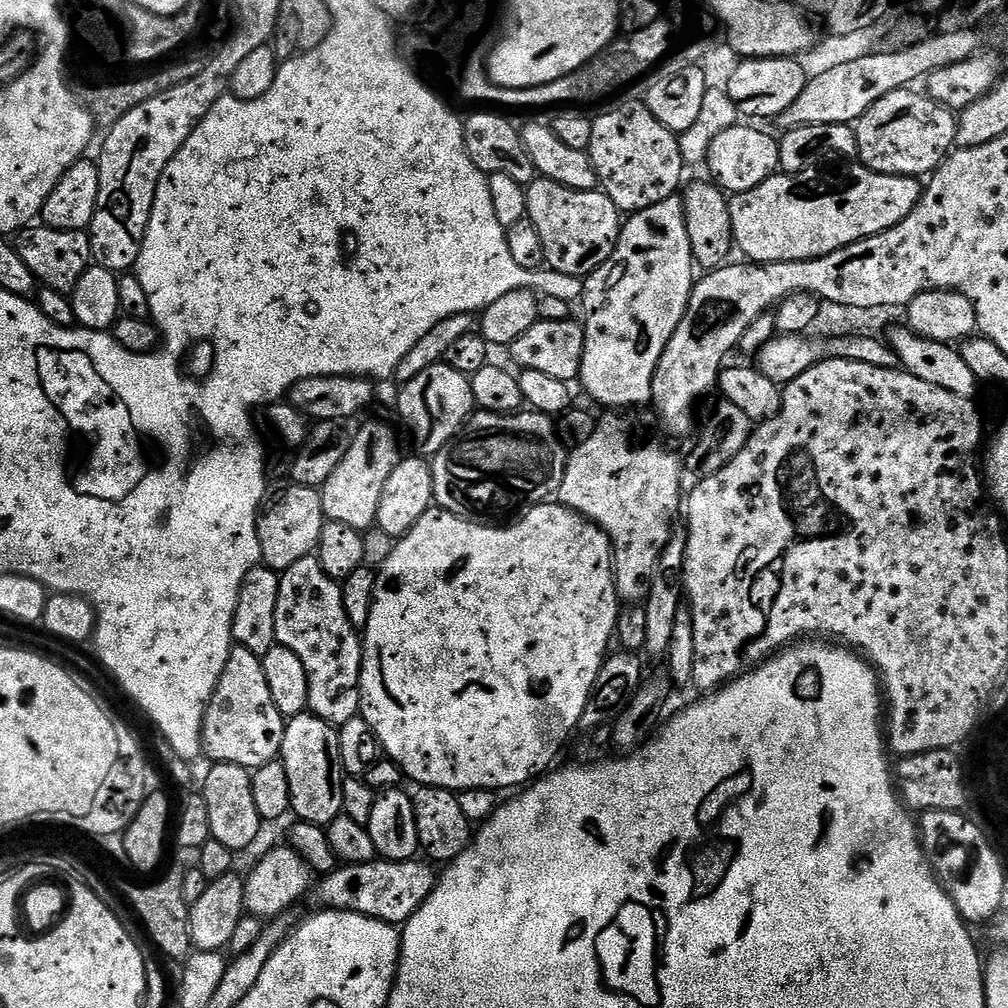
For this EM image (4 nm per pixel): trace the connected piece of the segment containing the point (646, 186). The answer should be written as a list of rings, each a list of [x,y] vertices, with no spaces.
[[[639,99],[624,100],[617,108],[609,112],[600,112],[592,120],[592,129],[587,129],[586,151],[588,158],[596,171],[596,182],[599,191],[614,202],[614,206],[621,213],[631,214],[648,208],[651,204],[657,204],[662,200],[671,199],[681,187],[680,179],[684,176],[684,156],[680,153],[680,144],[677,133],[672,132]]]

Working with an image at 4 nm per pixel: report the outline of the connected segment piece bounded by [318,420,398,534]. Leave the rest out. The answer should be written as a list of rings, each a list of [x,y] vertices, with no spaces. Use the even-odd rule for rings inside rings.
[[[376,420],[362,425],[357,430],[356,437],[349,444],[347,441],[346,447],[341,451],[338,466],[334,466],[330,476],[318,489],[325,517],[350,526],[355,532],[367,532],[375,525],[382,486],[397,459],[396,436],[390,425],[379,424]]]

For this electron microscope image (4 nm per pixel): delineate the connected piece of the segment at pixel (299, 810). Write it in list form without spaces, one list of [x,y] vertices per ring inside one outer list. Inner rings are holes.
[[[301,714],[299,716],[293,716],[291,719],[285,723],[284,733],[282,734],[282,738],[280,739],[280,754],[279,754],[279,762],[282,767],[284,767],[286,774],[286,782],[288,783],[290,796],[289,796],[289,805],[291,815],[295,817],[297,821],[306,823],[306,824],[319,824],[321,826],[327,826],[335,816],[338,815],[338,796],[334,791],[334,780],[332,784],[332,764],[334,768],[334,728],[333,725],[327,724],[324,720],[319,720],[314,715],[311,714]]]

